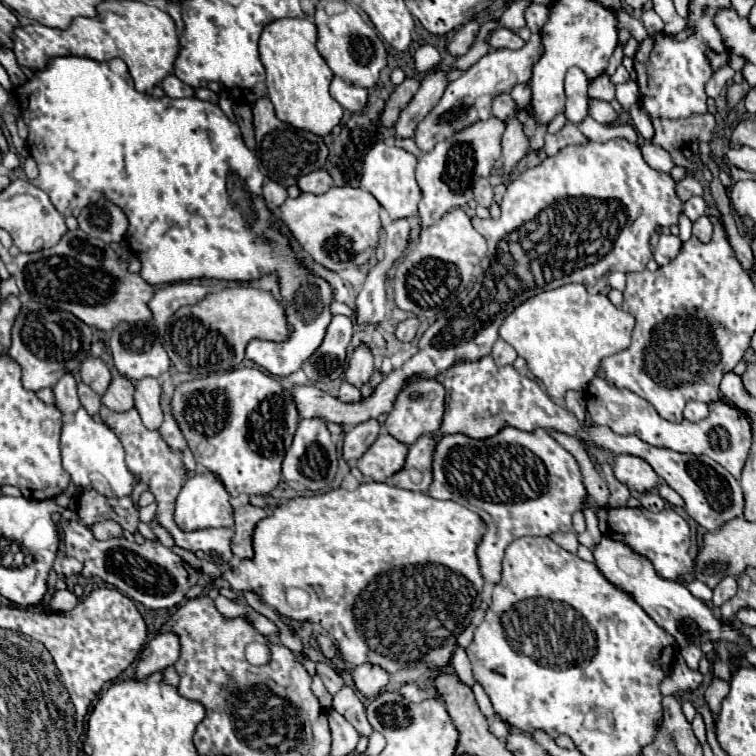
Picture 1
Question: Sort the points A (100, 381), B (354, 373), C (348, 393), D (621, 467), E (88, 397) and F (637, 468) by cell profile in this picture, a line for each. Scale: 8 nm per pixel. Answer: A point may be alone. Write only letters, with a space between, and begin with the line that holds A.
A
B
C
D F
E

